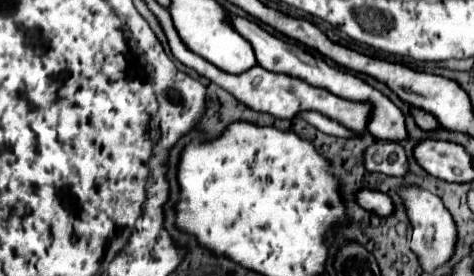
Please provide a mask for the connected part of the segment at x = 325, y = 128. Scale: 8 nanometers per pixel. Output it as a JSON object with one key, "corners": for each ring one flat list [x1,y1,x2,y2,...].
{"corners":[[303,112,301,114,303,120,307,120,309,124,313,124,317,130,325,132,325,134,331,134,331,136,341,136,341,138,353,138,355,132,343,128,341,124,337,124,335,120,329,120,325,116,321,116,319,112]]}

